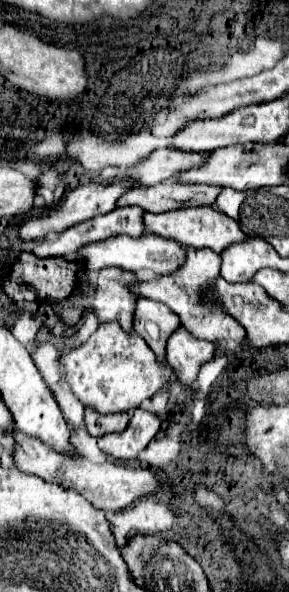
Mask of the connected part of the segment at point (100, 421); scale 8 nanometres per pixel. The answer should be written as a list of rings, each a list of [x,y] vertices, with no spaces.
[[[85,408],[85,426],[91,436],[103,436],[111,432],[121,432],[129,424],[127,412],[117,414],[99,414],[91,408]]]

